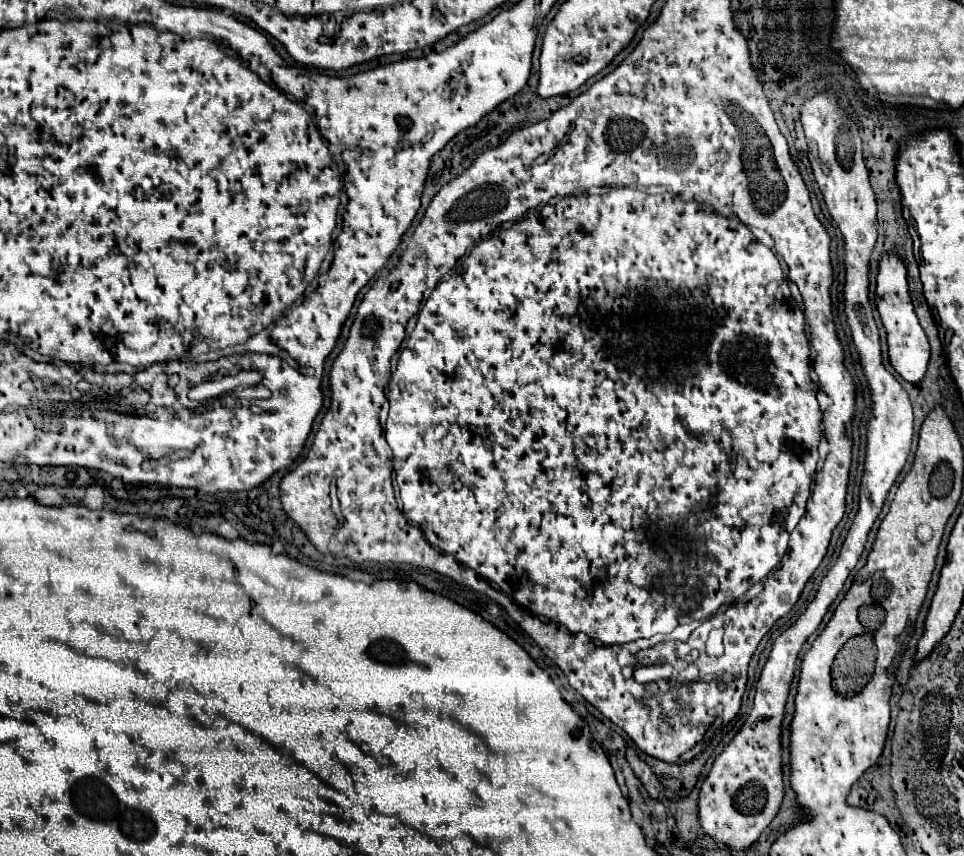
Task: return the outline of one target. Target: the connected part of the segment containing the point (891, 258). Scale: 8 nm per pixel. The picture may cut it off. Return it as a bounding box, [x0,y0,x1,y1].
[875,253,929,383]

